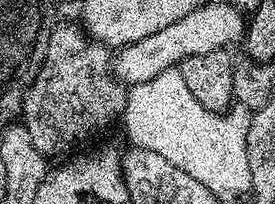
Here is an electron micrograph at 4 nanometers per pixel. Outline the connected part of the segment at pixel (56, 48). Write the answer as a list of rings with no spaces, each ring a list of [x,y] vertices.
[[[72,22],[53,25],[44,63],[24,94],[22,124],[30,132],[30,140],[34,140],[34,148],[48,160],[71,155],[80,148],[75,146],[106,129],[124,112],[126,90],[114,77],[109,47],[95,42],[77,23],[76,26]]]

